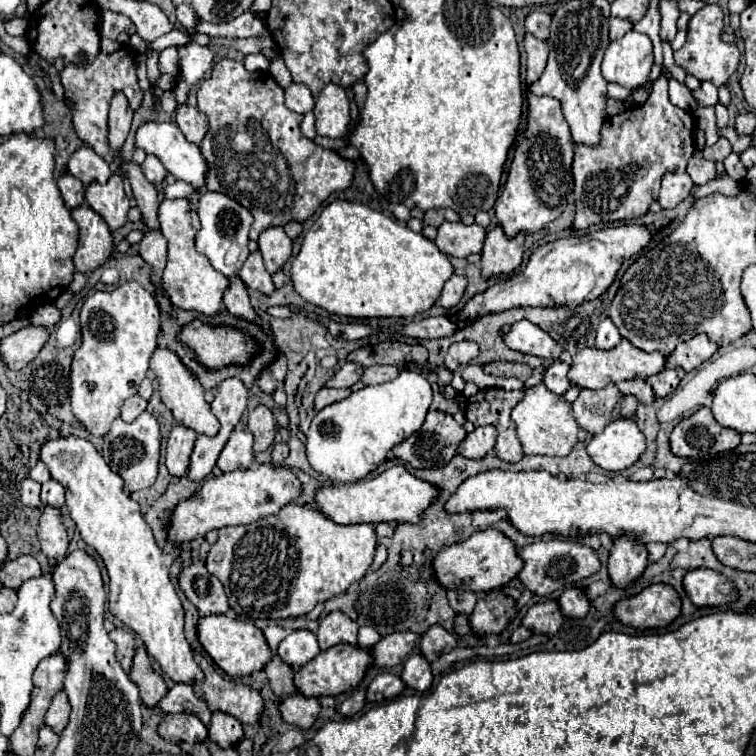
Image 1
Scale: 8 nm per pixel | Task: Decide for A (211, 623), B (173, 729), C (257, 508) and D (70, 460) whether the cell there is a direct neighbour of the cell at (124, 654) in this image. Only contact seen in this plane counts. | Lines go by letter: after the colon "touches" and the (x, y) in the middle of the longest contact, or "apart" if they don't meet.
A: apart
B: apart
C: apart
D: touches (131, 632)

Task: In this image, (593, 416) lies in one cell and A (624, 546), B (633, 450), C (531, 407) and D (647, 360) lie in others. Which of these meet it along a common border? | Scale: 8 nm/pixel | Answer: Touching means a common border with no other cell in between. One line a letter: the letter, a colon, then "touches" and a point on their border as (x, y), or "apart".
A: apart
B: touches (603, 429)
C: touches (574, 416)
D: touches (600, 388)

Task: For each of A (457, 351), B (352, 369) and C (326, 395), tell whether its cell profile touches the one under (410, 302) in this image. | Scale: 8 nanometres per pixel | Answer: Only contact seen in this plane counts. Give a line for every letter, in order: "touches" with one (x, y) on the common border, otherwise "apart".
A: apart
B: apart
C: apart

